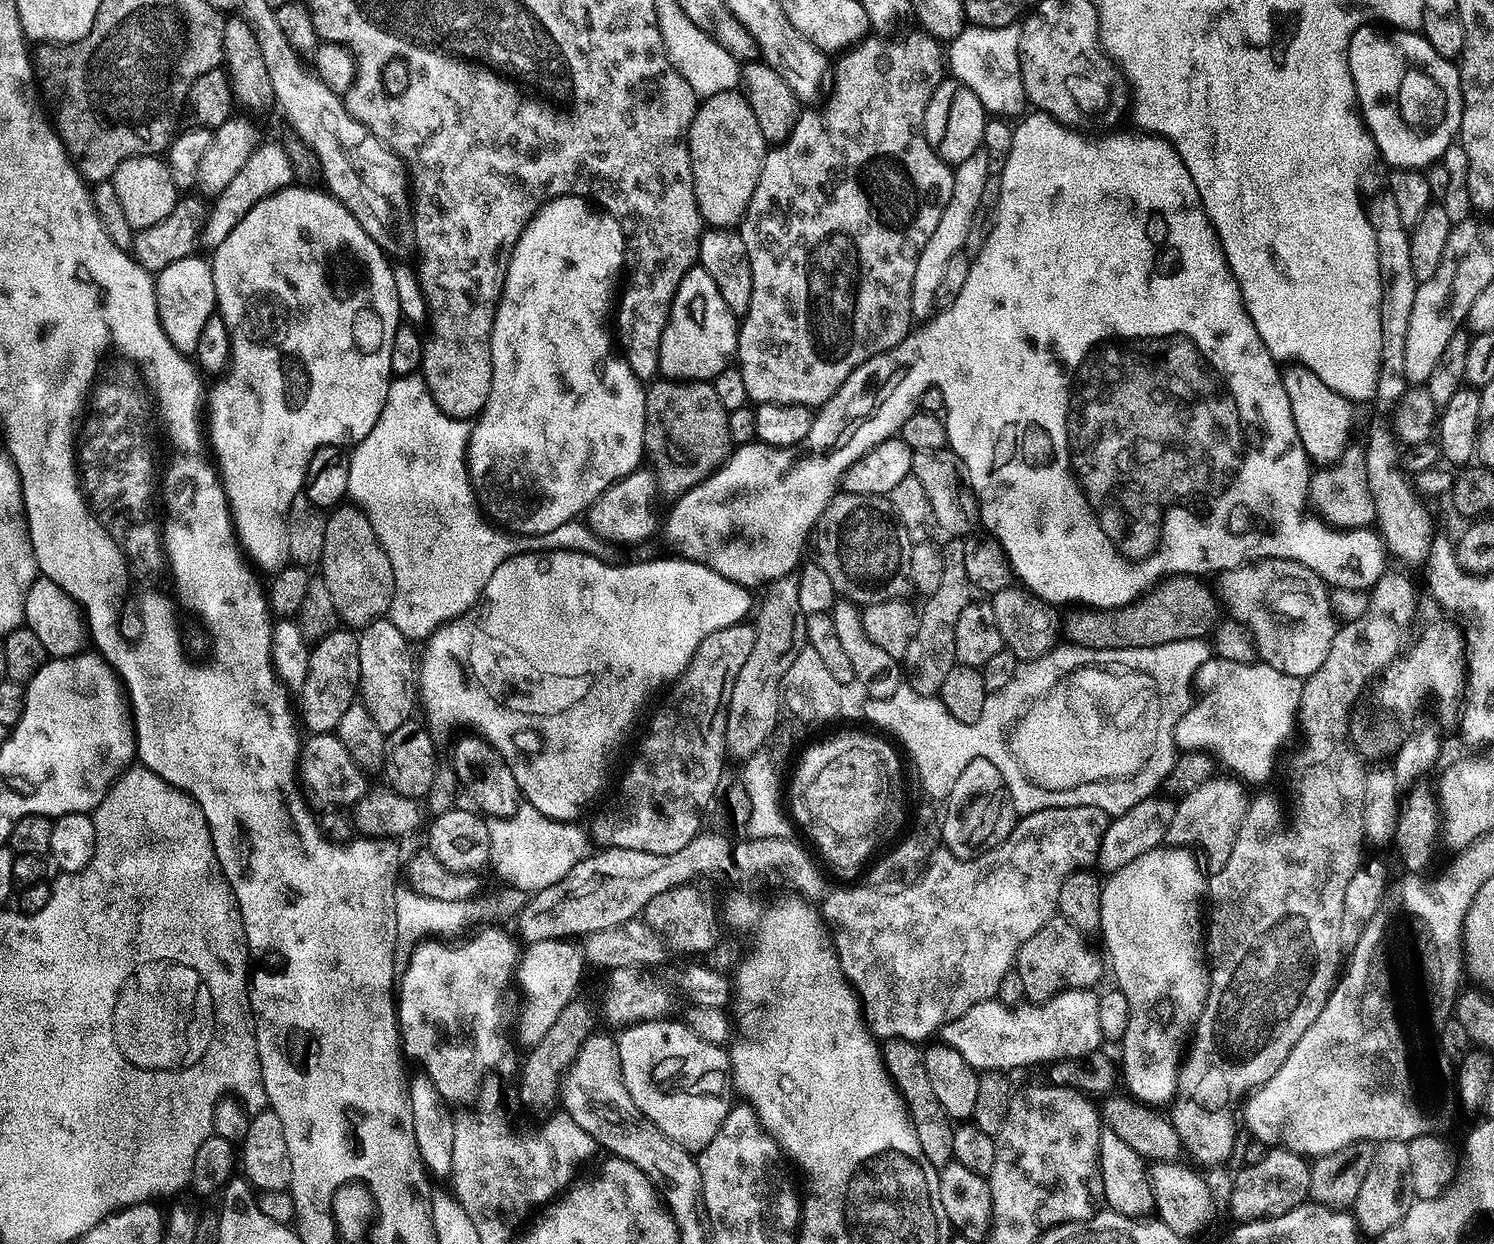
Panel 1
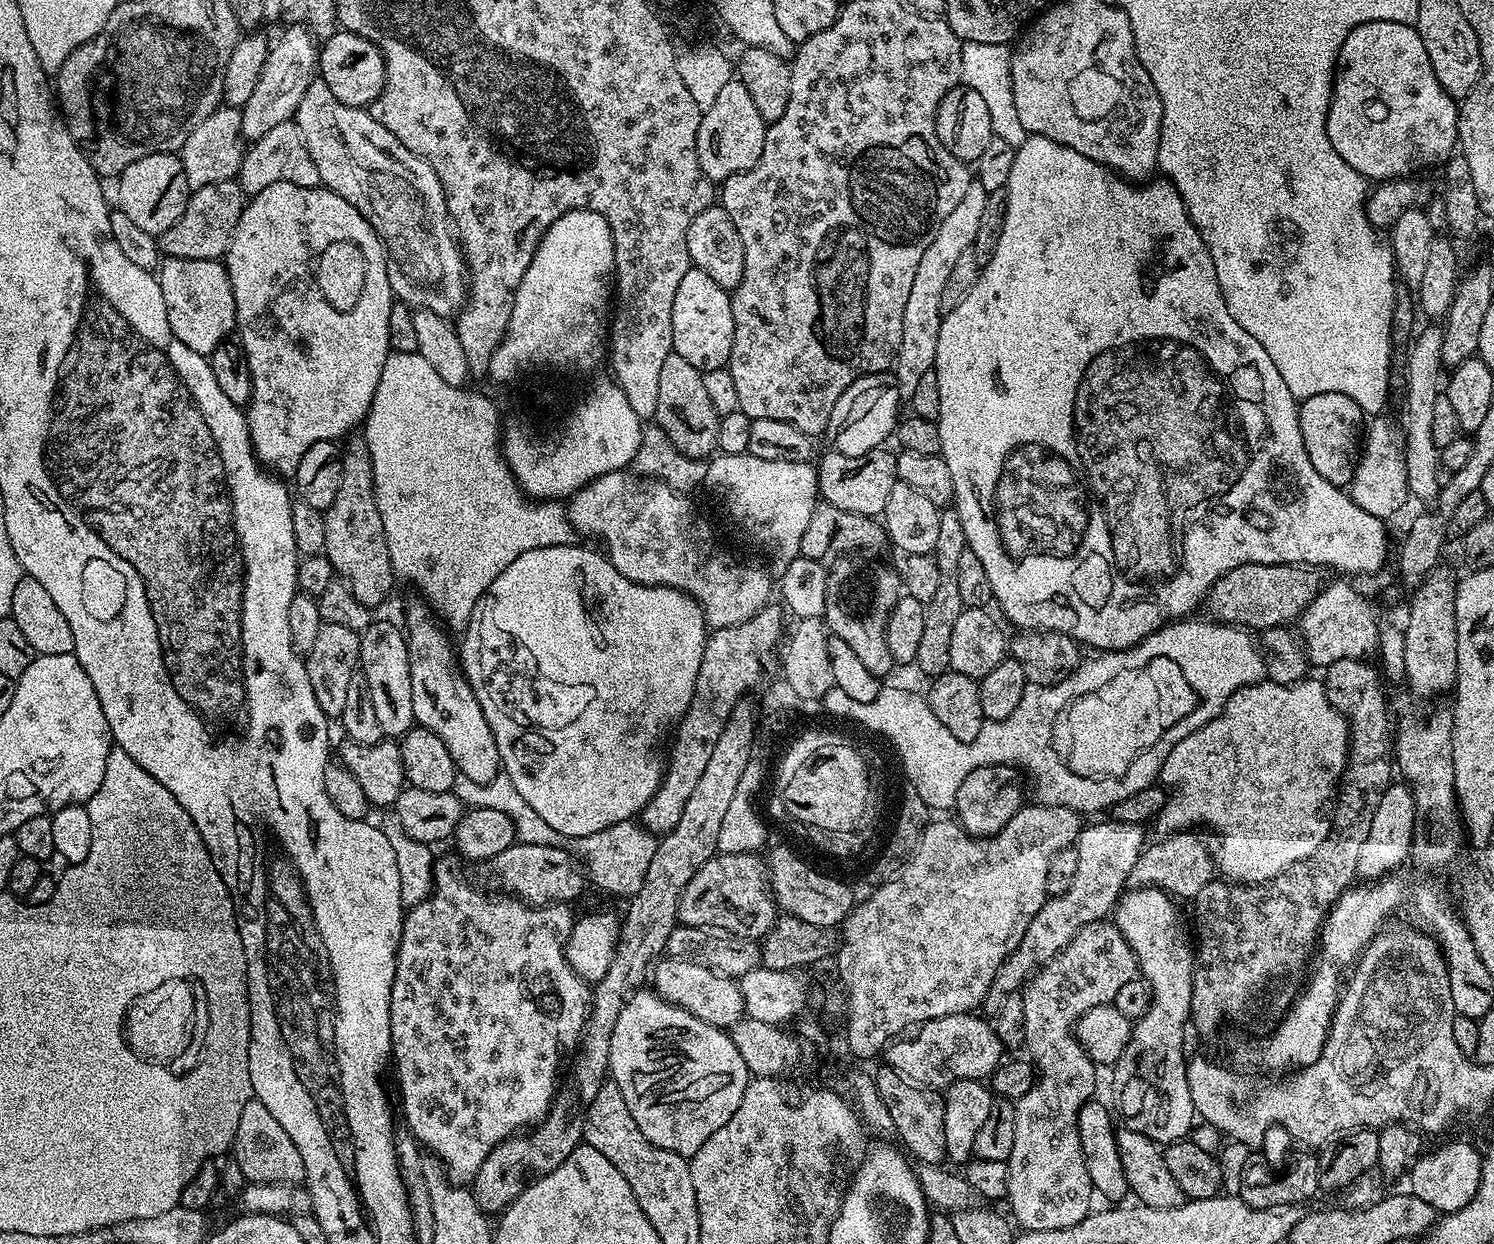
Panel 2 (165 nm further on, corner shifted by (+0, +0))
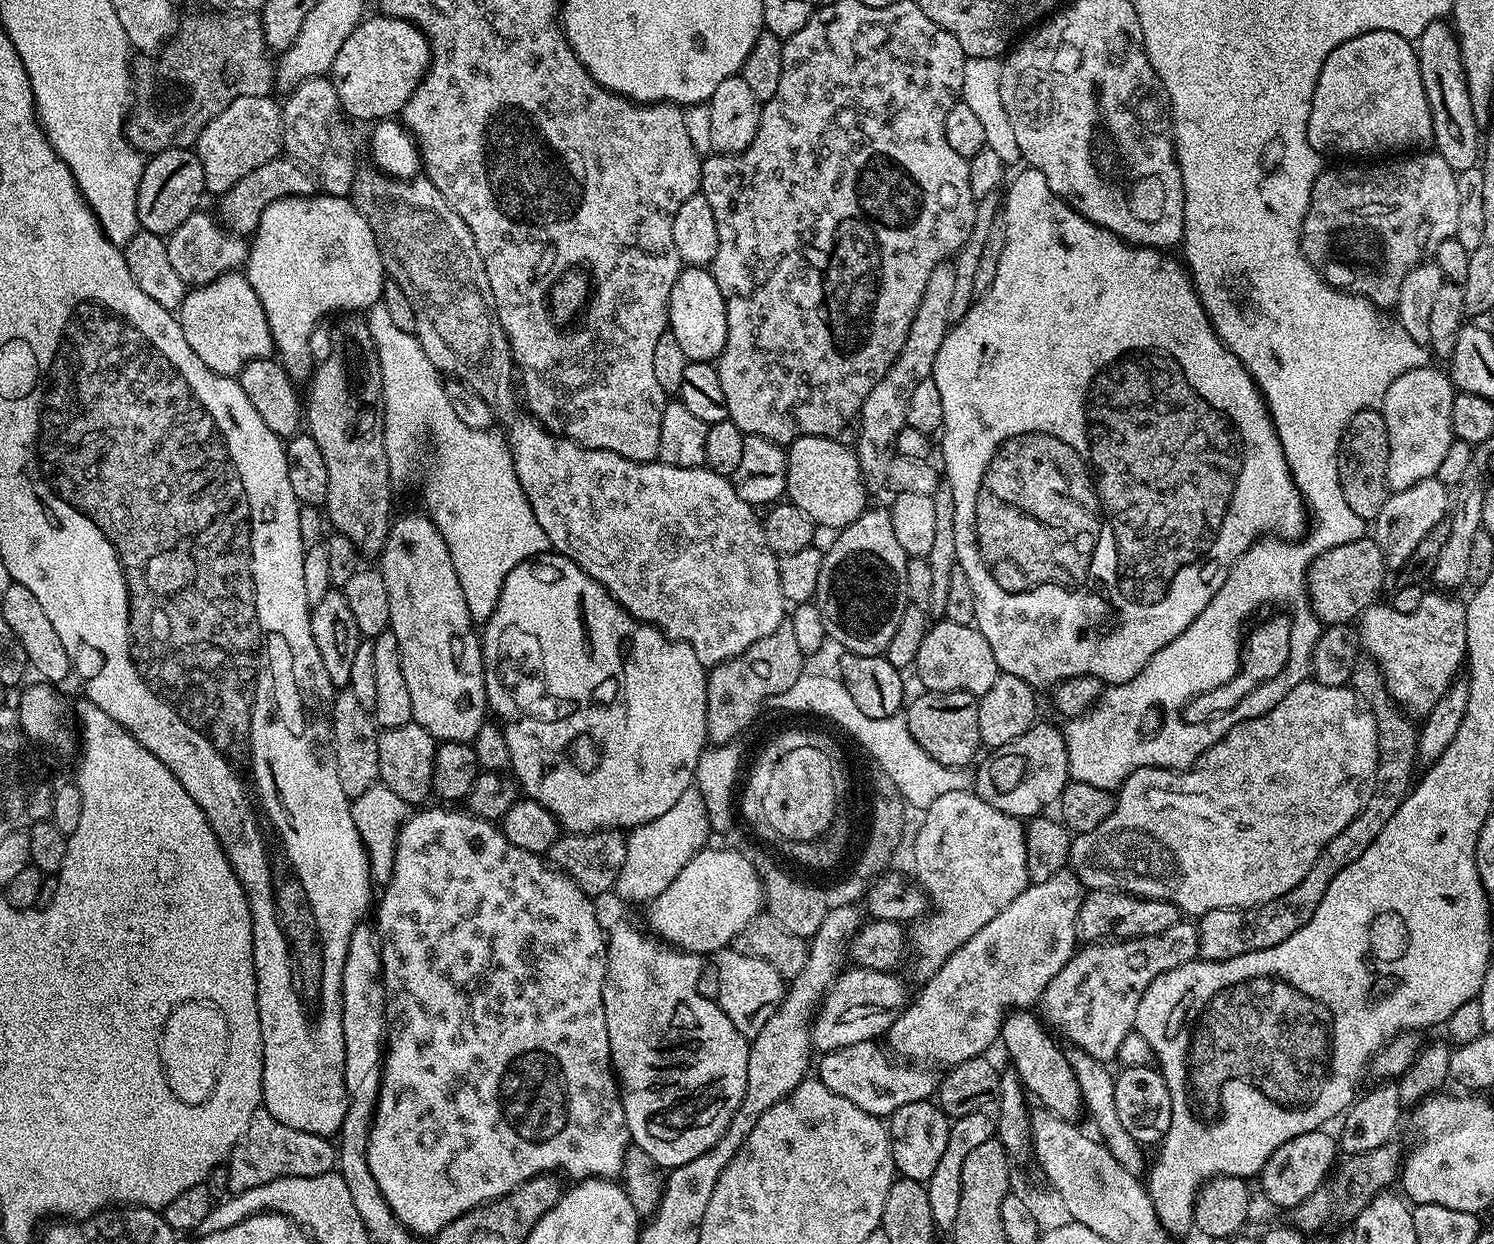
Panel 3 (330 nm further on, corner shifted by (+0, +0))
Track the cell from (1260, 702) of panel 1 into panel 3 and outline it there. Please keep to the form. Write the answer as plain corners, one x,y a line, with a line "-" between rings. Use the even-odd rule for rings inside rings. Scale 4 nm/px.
1315,682
1299,684
1280,697
1270,711
1234,725
1217,744
1206,749
1191,768
1139,768
1131,772
1115,793
1116,805
1110,818
1106,818
1102,826
1094,826
1094,830
1073,835
1068,851
1068,864
1085,889
1101,888
1107,892
1127,892
1129,896
1143,896
1145,900
1170,902
1188,918
1199,918
1210,910
1223,908
1256,908
1259,904
1265,904
1294,890
1294,886
1298,886
1298,882
1306,878
1314,862
1324,853
1324,847
1330,842
1330,838
1346,830
1348,823
1360,812
1362,793
1376,775
1379,757
1378,730
1372,712
1351,687
1322,686

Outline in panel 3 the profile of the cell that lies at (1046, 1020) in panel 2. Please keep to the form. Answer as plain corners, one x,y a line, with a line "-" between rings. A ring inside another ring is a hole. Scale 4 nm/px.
1192,922
1170,926
1170,930
1162,930
1160,936
1085,943
1058,974
1050,978
1050,986
1046,986
1038,1001
1039,1015
1053,1033
1064,1035
1071,1047
1081,1048
1090,1058
1115,1061
1122,1042
1133,1035
1138,1002
1146,986
1150,986
1158,974
1199,956
1200,930

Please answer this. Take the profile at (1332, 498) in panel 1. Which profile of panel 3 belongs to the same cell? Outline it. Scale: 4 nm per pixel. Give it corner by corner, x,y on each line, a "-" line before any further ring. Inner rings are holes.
1435,366
1415,368
1394,378
1394,382
1390,382
1390,390
1386,390
1384,395
1382,411
1390,446
1390,454
1386,462
1386,478
1388,479
1387,485
1392,492
1407,490
1415,483
1422,482
1423,479
1435,477
1442,458
1445,457
1446,450
1450,449
1454,439
1451,428
1451,410
1454,409
1456,395
1456,387
1452,385
1451,376
1441,369
1439,372

